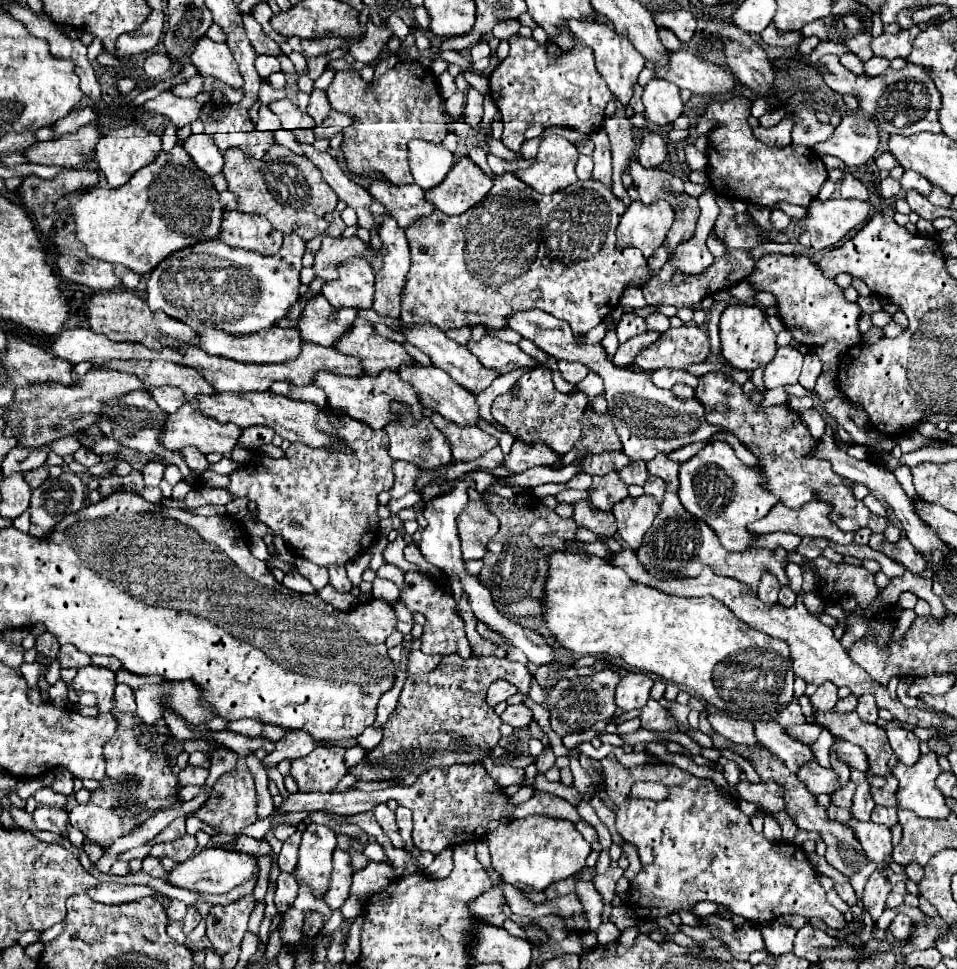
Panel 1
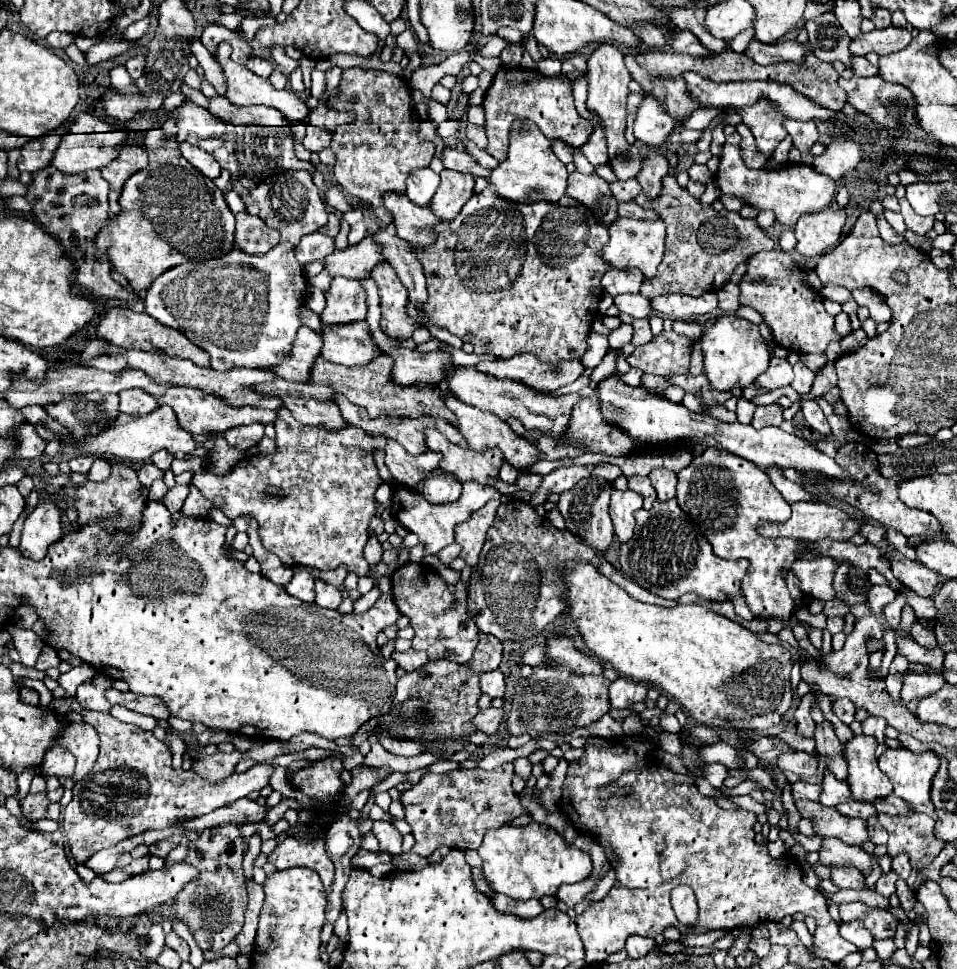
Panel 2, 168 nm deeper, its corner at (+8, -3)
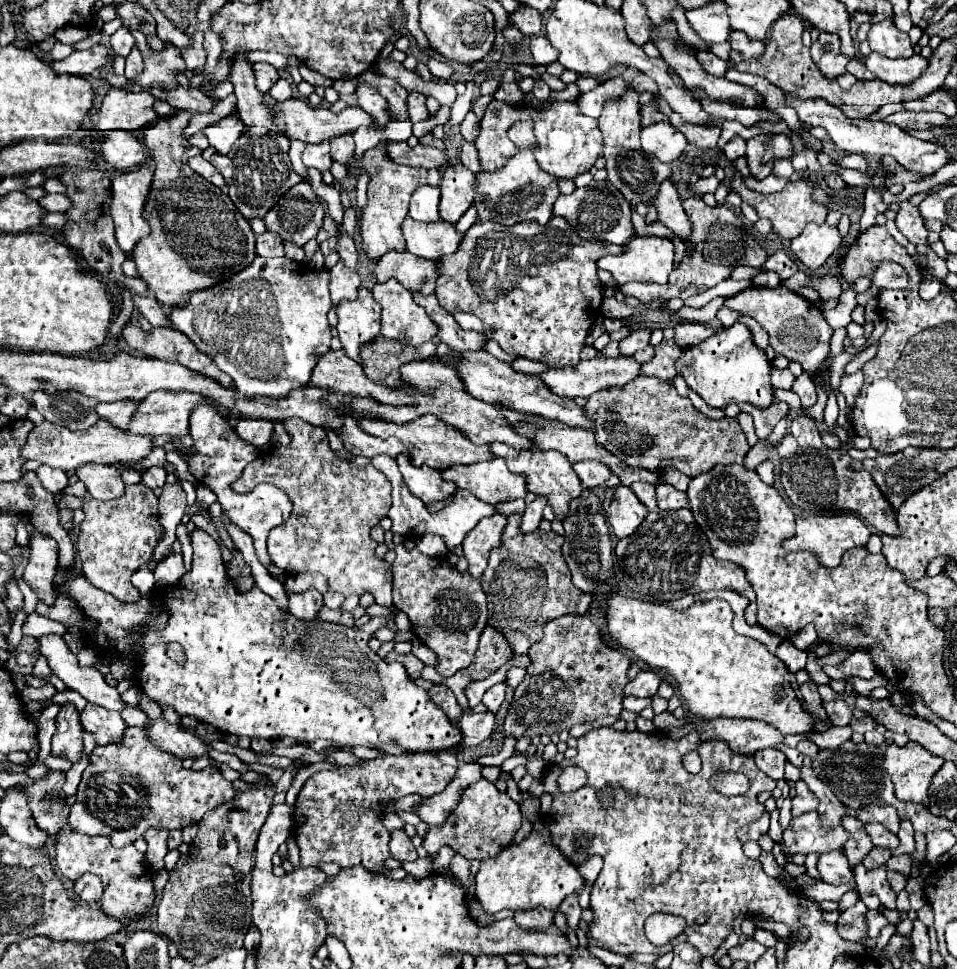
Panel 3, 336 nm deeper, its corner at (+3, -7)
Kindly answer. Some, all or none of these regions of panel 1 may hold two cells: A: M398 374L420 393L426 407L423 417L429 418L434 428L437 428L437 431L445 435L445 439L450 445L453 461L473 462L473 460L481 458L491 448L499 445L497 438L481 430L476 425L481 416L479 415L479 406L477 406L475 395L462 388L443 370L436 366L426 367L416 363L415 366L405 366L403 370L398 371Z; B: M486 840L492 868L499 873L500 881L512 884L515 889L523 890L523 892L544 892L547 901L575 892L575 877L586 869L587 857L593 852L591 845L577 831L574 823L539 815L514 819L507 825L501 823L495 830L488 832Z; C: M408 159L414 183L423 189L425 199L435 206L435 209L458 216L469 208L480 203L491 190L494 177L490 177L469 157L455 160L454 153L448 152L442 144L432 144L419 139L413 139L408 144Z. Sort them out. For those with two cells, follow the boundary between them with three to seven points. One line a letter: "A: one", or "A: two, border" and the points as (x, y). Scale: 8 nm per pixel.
A: two, border (426, 408), (432, 408), (441, 416), (459, 426), (475, 425)
B: two, border (574, 877), (560, 879), (543, 891)
C: two, border (455, 160), (444, 178), (430, 190), (424, 191)

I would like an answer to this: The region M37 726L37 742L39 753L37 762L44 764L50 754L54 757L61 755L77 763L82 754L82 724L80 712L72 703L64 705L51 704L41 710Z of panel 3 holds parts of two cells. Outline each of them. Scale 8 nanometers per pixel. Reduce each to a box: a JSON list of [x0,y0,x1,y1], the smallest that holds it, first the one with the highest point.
[[51,703,83,763],[37,704,60,764]]

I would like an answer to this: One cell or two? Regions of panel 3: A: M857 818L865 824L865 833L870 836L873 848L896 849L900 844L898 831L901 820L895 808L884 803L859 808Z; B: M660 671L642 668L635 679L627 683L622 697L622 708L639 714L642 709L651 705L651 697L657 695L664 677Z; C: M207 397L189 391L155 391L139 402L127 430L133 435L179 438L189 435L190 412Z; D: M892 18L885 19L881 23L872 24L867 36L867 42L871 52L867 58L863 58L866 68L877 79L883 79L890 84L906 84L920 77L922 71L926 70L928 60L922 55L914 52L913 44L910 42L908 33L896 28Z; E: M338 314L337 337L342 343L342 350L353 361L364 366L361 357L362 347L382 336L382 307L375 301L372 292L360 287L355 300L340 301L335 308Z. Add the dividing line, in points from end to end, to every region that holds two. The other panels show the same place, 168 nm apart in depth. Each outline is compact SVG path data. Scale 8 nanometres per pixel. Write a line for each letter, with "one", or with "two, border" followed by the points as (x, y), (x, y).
A: two, border (864, 823), (879, 822), (896, 834)
B: two, border (623, 696), (630, 695), (650, 698)
C: one
D: two, border (871, 52), (880, 52), (891, 57), (914, 54)
E: one

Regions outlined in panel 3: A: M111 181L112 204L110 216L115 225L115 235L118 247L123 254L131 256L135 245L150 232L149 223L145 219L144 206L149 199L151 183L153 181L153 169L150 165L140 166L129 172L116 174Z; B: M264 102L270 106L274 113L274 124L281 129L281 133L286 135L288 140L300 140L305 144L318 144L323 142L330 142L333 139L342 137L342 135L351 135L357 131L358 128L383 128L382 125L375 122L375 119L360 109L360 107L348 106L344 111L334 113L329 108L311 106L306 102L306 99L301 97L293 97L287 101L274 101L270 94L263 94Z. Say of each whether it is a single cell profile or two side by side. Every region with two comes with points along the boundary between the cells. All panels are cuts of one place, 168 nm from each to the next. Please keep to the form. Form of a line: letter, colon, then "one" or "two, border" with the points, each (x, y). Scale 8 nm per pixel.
A: one
B: one

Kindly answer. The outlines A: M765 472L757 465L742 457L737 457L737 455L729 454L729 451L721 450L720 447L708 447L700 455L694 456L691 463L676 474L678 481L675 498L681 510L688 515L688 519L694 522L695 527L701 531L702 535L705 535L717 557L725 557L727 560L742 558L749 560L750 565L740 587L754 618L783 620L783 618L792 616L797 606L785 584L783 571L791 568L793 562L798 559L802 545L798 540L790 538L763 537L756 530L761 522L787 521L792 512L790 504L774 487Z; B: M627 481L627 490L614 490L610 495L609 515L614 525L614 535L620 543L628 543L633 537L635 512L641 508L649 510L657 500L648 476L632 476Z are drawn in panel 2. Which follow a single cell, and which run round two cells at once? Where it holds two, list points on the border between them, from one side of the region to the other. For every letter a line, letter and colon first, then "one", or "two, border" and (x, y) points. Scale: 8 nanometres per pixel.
A: one
B: two, border (628, 487), (642, 496), (643, 507)

